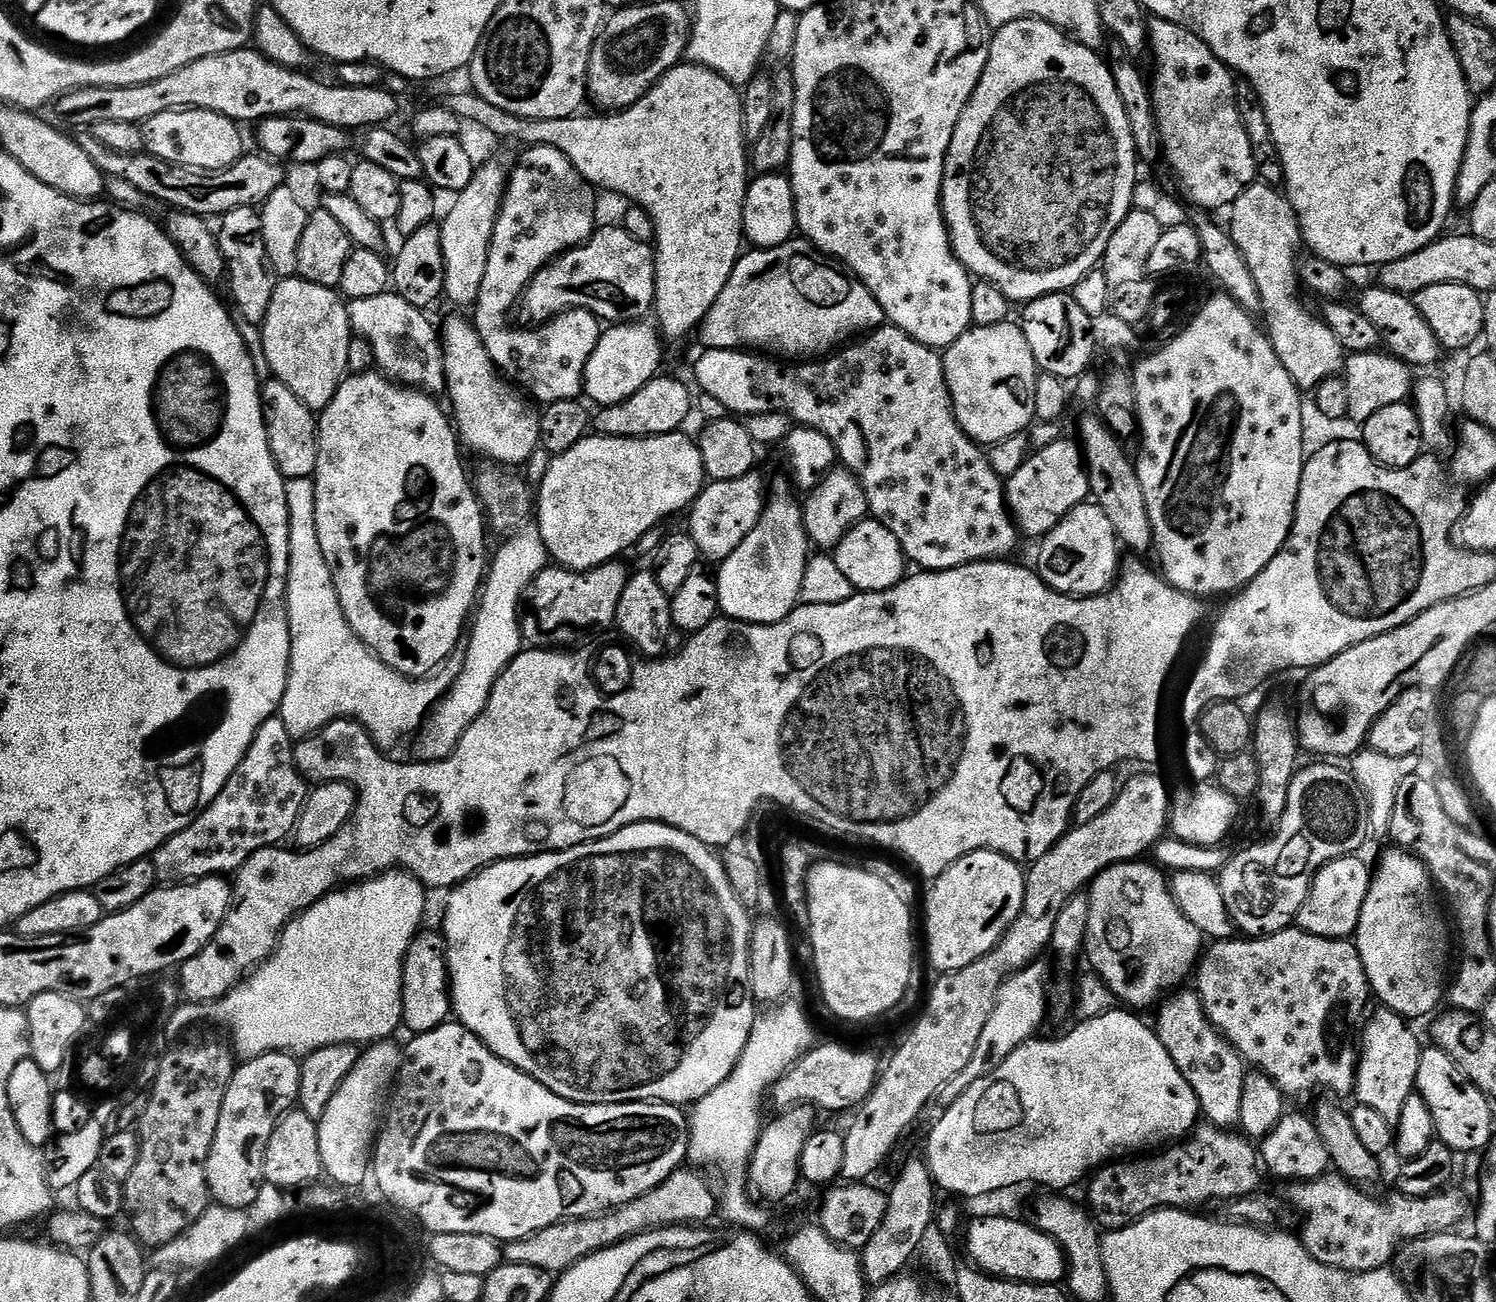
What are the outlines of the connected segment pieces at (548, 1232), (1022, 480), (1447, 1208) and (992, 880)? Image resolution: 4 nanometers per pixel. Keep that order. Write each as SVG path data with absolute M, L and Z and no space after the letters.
M681 1166L674 1174L670 1174L670 1178L666 1178L666 1182L634 1198L634 1202L626 1202L621 1208L611 1208L609 1212L597 1216L563 1220L554 1226L546 1226L546 1230L538 1230L538 1234L527 1236L524 1240L507 1241L503 1245L504 1260L510 1264L540 1267L544 1271L559 1274L582 1262L582 1258L621 1244L623 1240L643 1232L653 1232L655 1228L700 1226L703 1220L710 1219L712 1215L715 1217L718 1212L717 1193L712 1193L712 1188L703 1175L707 1176L703 1171Z
M1061 438L1058 442L1050 442L1050 446L1045 448L1037 448L1029 455L1026 462L1022 462L1022 466L1018 466L1018 470L1014 470L1014 474L1007 477L1004 486L1004 498L1008 501L1008 510L1012 514L1013 520L1016 522L1016 527L1025 537L1036 536L1042 538L1046 534L1050 534L1050 530L1054 530L1054 526L1058 526L1058 522L1062 522L1062 518L1066 518L1066 514L1070 514L1070 510L1074 510L1078 505L1085 503L1090 496L1090 487L1088 482L1088 469L1084 462L1084 454L1081 445L1075 439Z
M1325 1174L1316 1180L1301 1180L1287 1185L1288 1200L1304 1215L1304 1225L1298 1231L1298 1239L1304 1249L1318 1262L1343 1272L1369 1272L1387 1268L1396 1259L1402 1244L1409 1240L1420 1240L1423 1236L1433 1236L1439 1232L1459 1229L1464 1219L1474 1212L1474 1200L1468 1197L1464 1188L1449 1186L1429 1196L1405 1196L1395 1194L1389 1200L1379 1200L1371 1196L1368 1190L1361 1190L1352 1181L1339 1174Z
M977 850L954 862L941 876L935 877L928 901L924 904L924 932L928 935L928 960L943 974L962 970L978 958L982 958L1004 937L1004 931L1018 918L1024 901L1025 869L1003 852Z

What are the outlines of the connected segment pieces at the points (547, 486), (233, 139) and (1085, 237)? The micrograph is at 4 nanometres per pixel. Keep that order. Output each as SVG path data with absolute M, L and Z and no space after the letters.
M683 431L638 438L589 434L566 450L566 454L553 456L546 478L542 478L538 486L538 503L534 508L535 519L540 519L540 537L549 557L559 567L589 572L591 568L623 557L620 555L627 548L635 549L646 533L663 525L667 516L691 509L704 489L706 473L699 443L684 435Z
M179 108L166 110L166 114L154 114L144 121L142 135L144 148L151 156L162 158L178 166L198 166L202 170L222 170L245 155L241 125L214 110Z
M1015 20L997 28L992 37L986 70L982 70L982 78L958 118L958 126L954 130L954 138L950 142L944 167L940 201L952 239L952 251L966 265L973 277L994 282L998 290L1002 290L1002 294L1006 294L1006 298L1013 302L1027 302L1042 298L1046 294L1068 292L1103 261L1104 251L1114 230L1118 230L1120 223L1133 211L1132 199L1138 183L1136 164L1138 165L1138 157L1134 134L1130 134L1130 122L1126 119L1126 106L1122 106L1122 98L1118 98L1118 86L1114 86L1114 78L1105 57L1097 49L1087 48L1085 44L1078 43L1044 20Z

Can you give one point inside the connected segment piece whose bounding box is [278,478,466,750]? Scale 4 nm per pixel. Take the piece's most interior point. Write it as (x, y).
(332, 675)

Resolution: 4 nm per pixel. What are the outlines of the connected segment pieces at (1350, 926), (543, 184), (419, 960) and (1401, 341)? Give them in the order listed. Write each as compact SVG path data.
M1359 855L1343 856L1334 862L1325 864L1312 878L1312 889L1302 906L1298 917L1298 926L1303 932L1309 932L1322 938L1343 940L1351 937L1358 926L1362 914L1362 902L1372 885L1373 869L1368 868Z
M534 144L523 149L516 168L511 169L508 177L508 189L504 192L504 201L500 206L498 222L494 226L494 238L490 242L490 262L486 262L486 278L482 278L482 290L478 290L478 298L474 305L474 323L481 342L486 346L490 358L497 369L513 385L519 386L533 401L541 400L541 405L547 406L563 400L574 400L581 395L584 387L584 371L590 362L590 354L594 354L594 346L598 346L602 331L601 321L594 314L581 308L571 312L553 316L543 326L519 326L511 328L508 325L508 315L513 315L519 305L526 286L538 274L538 270L546 267L551 260L567 252L569 248L579 248L588 240L597 227L595 208L597 193L582 174L554 146Z
M421 930L417 932L415 938L410 942L410 946L406 950L404 955L404 965L402 966L402 1024L406 1029L409 1028L409 1033L419 1034L421 1032L429 1032L434 1030L438 1026L449 1023L450 1017L453 1015L452 1010L452 997L450 995L450 981L448 979L448 947L444 941L443 935L439 931L436 932L427 932L427 930Z
M1373 286L1361 294L1358 307L1362 314L1366 314L1366 318L1370 318L1370 322L1374 322L1374 326L1378 326L1383 347L1391 355L1405 360L1416 370L1435 369L1432 367L1439 362L1442 349L1438 338L1434 336L1434 330L1430 330L1426 318L1422 318L1413 297L1404 296L1394 290Z

